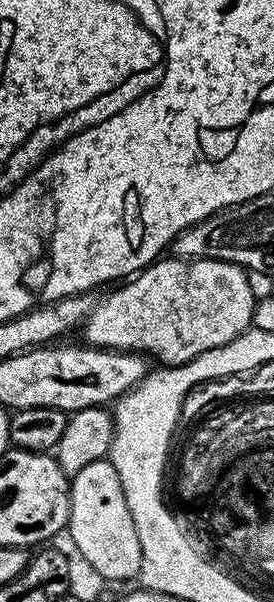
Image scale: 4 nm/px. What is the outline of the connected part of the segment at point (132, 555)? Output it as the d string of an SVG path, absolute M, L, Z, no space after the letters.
M110 460L89 463L70 478L71 520L69 534L75 549L91 564L95 573L107 581L127 581L138 578L141 567L141 539L137 539L137 527L133 515L129 515L129 503L125 503L125 491L121 491L121 479Z

